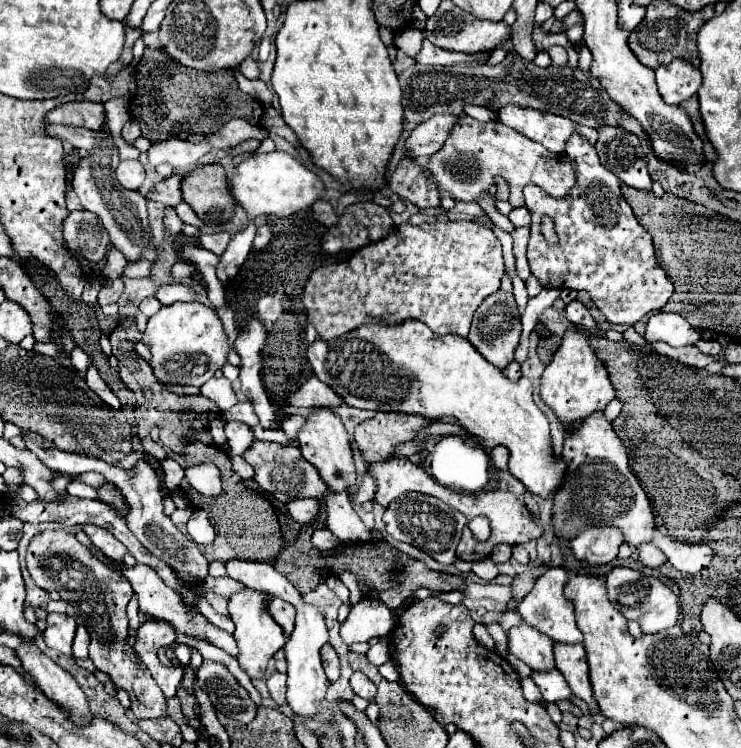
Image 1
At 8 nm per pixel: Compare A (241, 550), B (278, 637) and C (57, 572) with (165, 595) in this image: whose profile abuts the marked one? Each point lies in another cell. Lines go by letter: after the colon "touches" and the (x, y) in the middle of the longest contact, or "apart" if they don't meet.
A: apart
B: touches (237, 645)
C: touches (129, 583)

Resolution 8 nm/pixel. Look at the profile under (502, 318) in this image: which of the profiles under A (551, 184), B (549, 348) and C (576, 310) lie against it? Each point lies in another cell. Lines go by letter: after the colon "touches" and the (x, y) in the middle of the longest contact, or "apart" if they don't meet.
A: apart
B: apart
C: apart

